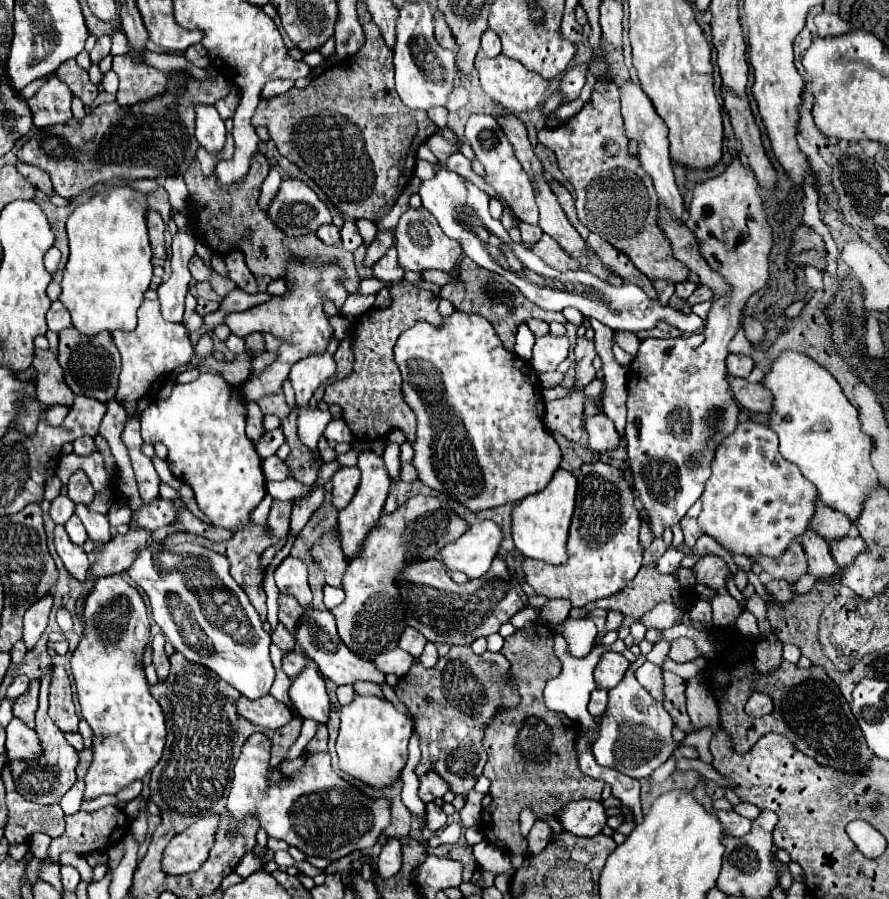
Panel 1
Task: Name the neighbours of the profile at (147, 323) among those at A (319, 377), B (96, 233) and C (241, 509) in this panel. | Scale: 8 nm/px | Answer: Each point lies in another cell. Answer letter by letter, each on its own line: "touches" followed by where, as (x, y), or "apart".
A: apart
B: touches (136, 321)
C: touches (142, 417)

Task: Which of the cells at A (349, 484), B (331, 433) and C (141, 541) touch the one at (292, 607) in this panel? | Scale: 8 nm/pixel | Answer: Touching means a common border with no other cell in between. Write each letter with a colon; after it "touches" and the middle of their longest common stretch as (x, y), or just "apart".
A: apart
B: apart
C: apart

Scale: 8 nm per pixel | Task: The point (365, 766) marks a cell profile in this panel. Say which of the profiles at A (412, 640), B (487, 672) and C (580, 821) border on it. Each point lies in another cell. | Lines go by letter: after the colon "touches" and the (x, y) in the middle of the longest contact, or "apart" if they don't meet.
A: apart
B: touches (413, 719)
C: apart

